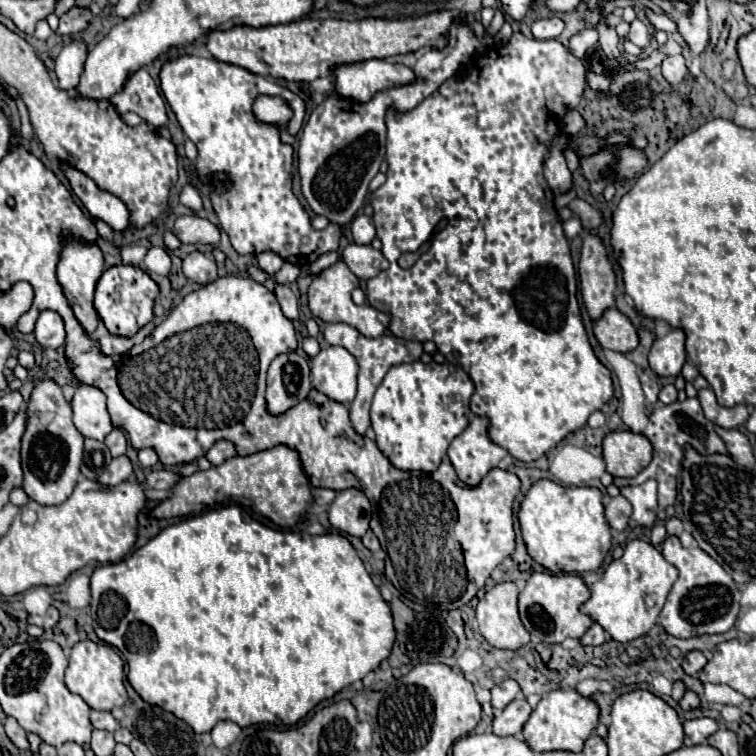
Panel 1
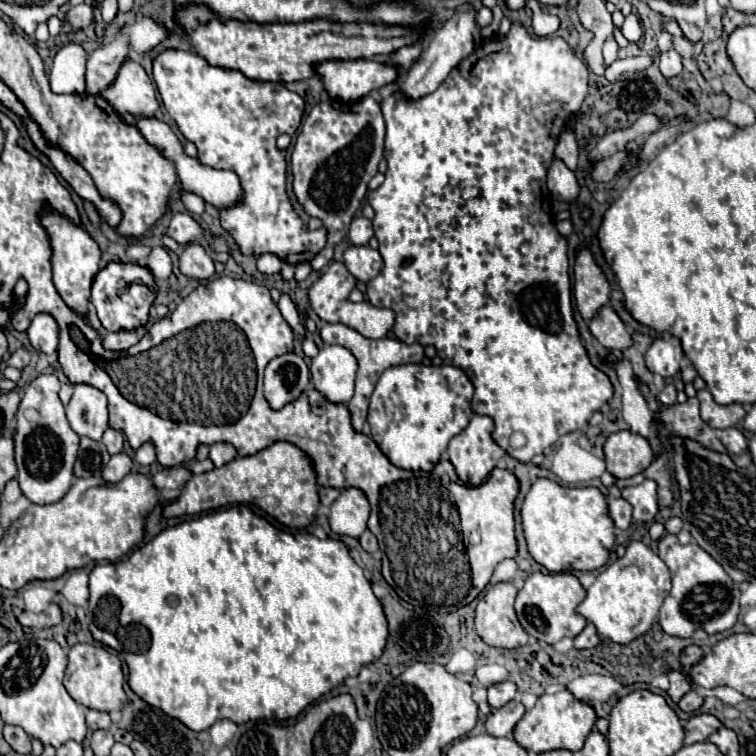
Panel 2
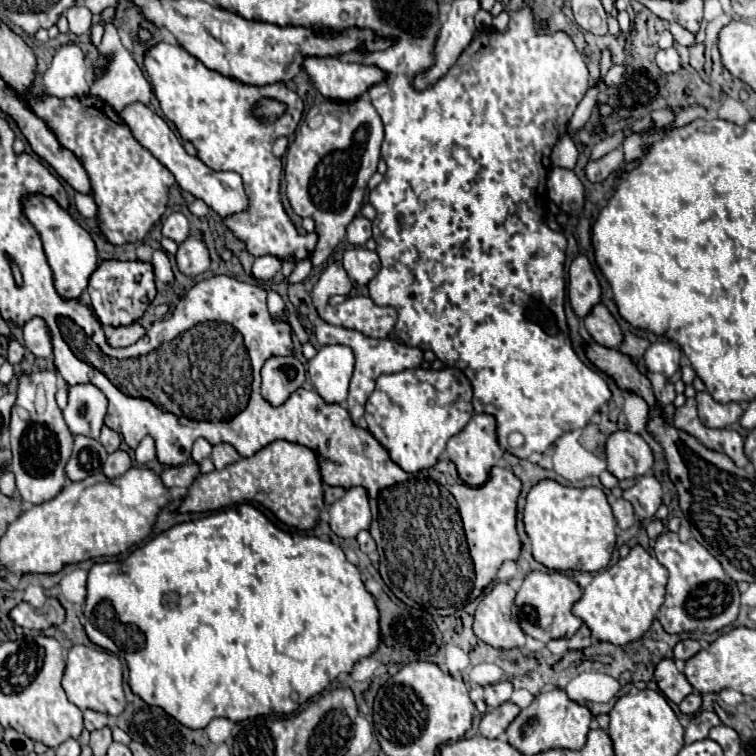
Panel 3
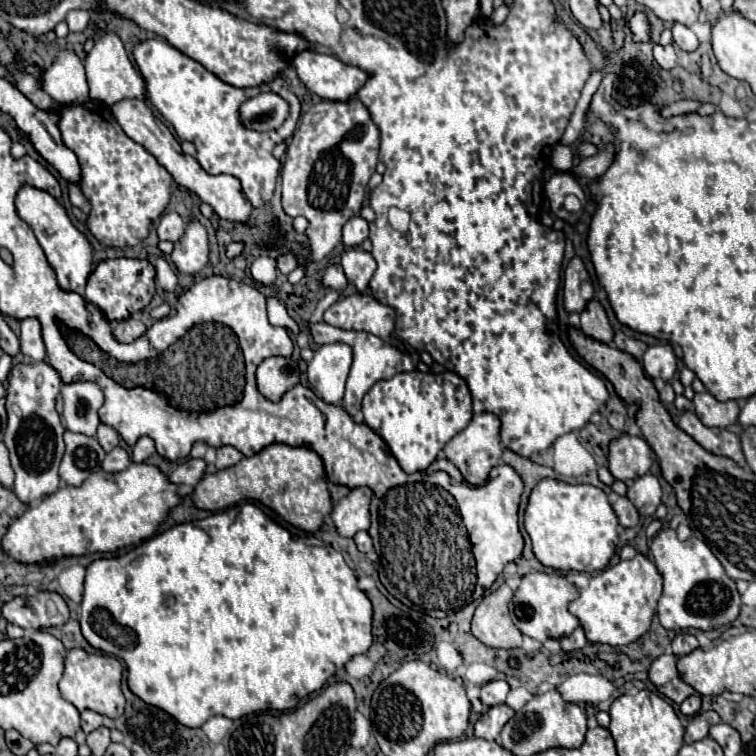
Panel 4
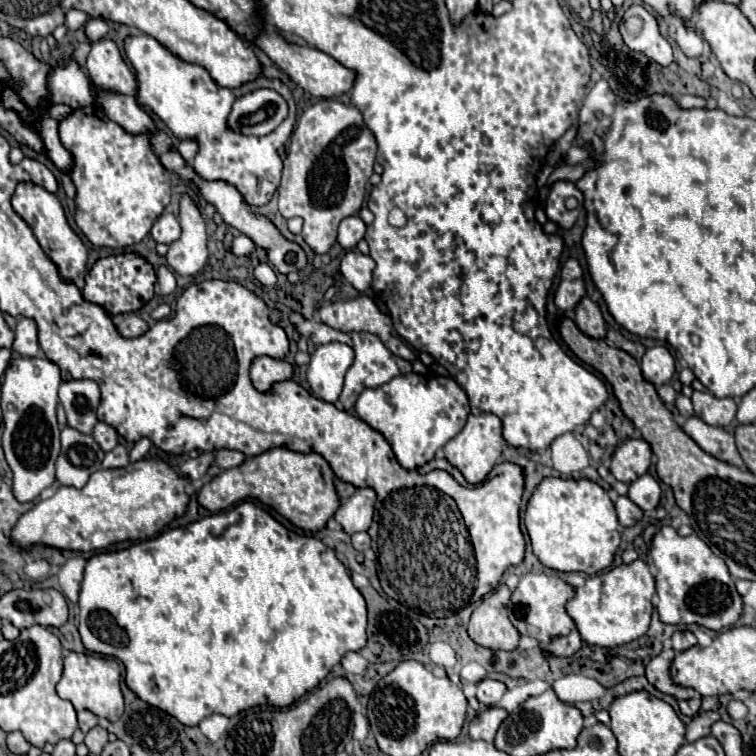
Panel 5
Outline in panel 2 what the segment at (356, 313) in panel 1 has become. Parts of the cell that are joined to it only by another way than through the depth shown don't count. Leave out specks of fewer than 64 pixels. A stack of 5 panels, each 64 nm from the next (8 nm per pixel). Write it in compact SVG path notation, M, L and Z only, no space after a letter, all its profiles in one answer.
M332 262L320 272L320 278L310 286L308 296L310 296L310 306L312 310L324 320L324 322L342 322L354 330L358 330L366 338L384 338L392 324L394 324L394 312L392 310L378 310L368 301L354 304L348 300L348 294L356 286L356 278L348 272L344 262Z

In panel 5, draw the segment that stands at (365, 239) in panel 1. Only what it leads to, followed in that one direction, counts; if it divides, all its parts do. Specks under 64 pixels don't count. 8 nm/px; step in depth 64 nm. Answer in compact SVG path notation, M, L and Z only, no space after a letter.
M360 216L344 218L338 228L338 242L342 248L354 248L366 234L366 224Z

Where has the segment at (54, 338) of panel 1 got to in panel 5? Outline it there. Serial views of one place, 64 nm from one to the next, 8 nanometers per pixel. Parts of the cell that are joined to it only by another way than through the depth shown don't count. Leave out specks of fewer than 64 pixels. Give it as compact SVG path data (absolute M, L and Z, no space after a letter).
M20 318L16 326L16 340L12 350L22 356L40 356L40 342L38 342L38 328L32 318Z

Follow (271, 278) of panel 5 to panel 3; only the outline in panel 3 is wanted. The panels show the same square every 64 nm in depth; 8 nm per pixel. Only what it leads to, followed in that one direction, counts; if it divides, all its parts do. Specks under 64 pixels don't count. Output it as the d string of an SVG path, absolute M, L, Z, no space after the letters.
M260 256L252 266L252 274L258 280L270 280L280 270L280 260L276 256Z

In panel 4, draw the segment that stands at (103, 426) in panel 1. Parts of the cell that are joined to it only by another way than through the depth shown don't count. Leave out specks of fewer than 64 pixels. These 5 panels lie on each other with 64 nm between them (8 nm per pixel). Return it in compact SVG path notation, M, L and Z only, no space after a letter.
M74 382L74 384L64 384L62 388L62 398L64 398L64 422L70 432L80 432L86 436L96 436L96 428L100 426L100 416L98 410L104 404L104 394L98 388L96 382Z

